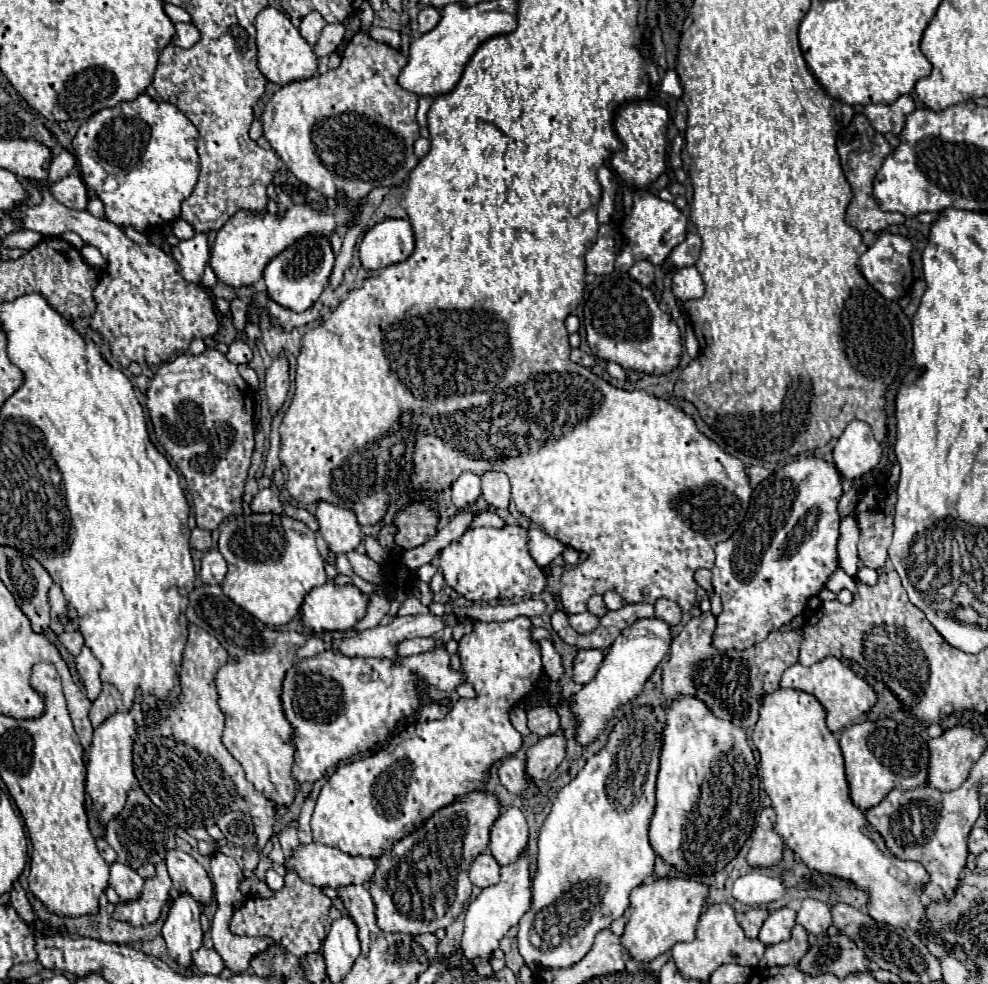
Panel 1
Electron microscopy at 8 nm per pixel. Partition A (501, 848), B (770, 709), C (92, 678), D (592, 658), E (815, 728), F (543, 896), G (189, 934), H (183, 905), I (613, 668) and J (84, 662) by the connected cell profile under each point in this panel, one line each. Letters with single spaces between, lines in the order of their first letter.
A
B E
C J
D
F
G H
I

